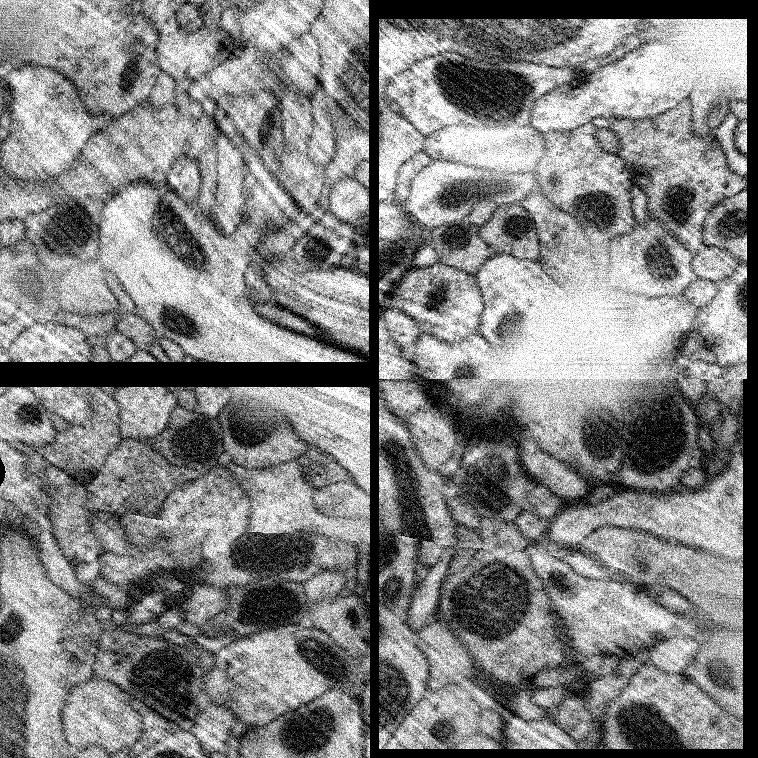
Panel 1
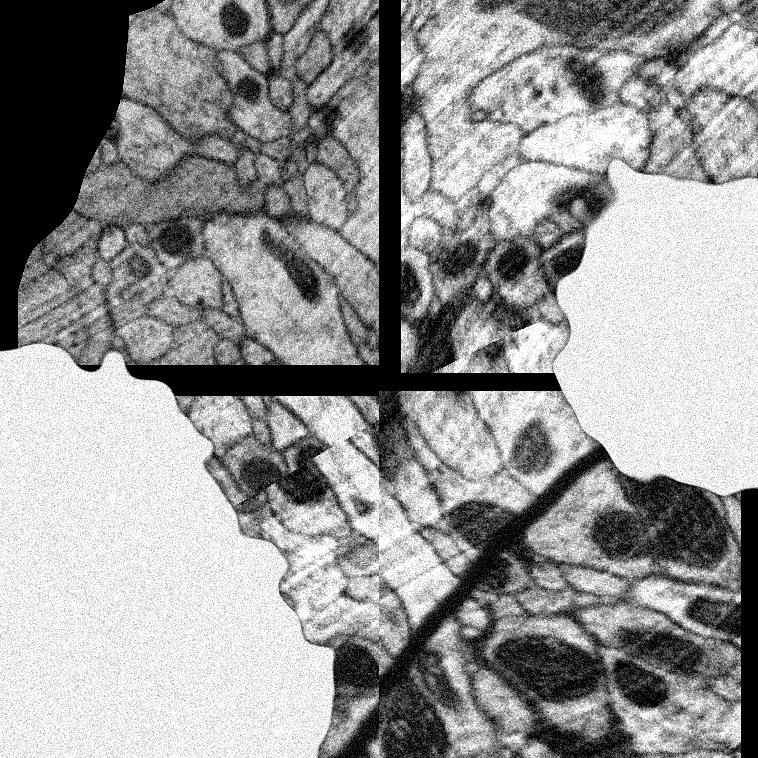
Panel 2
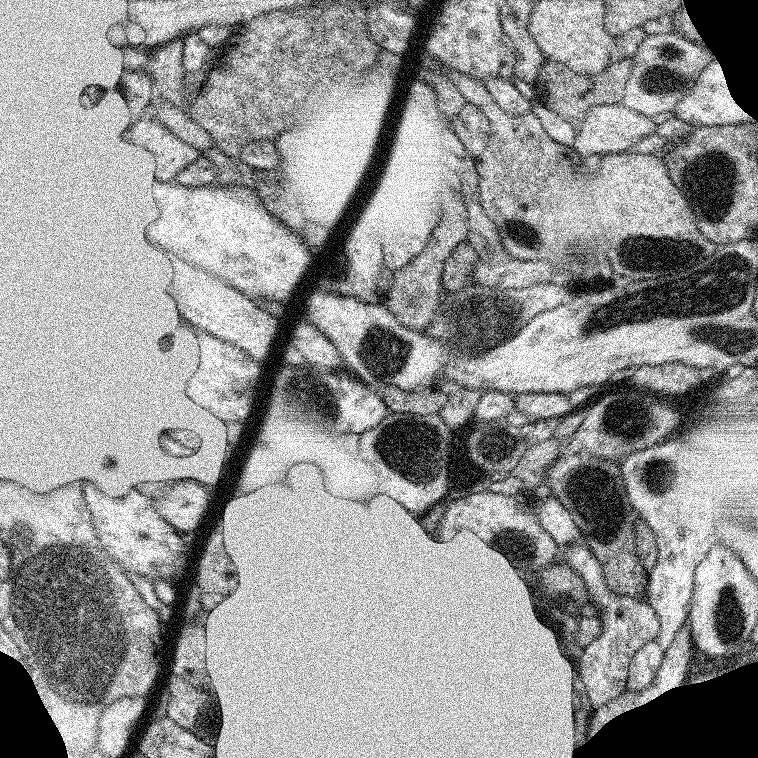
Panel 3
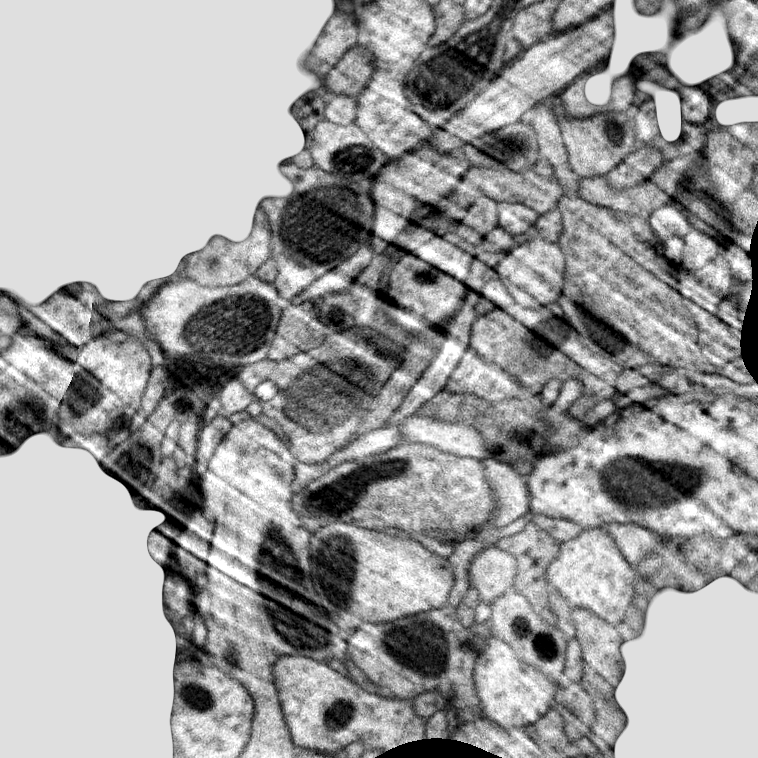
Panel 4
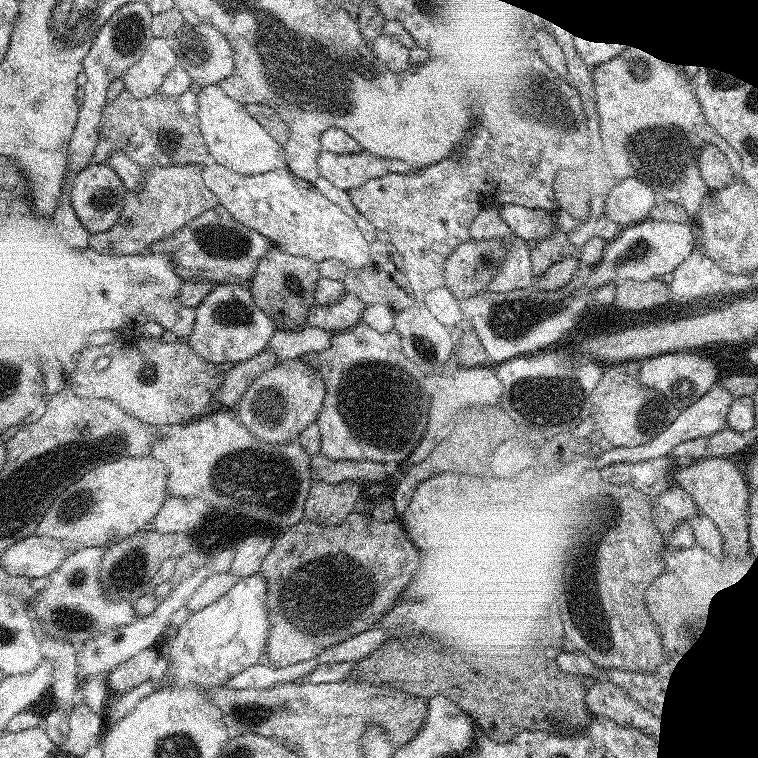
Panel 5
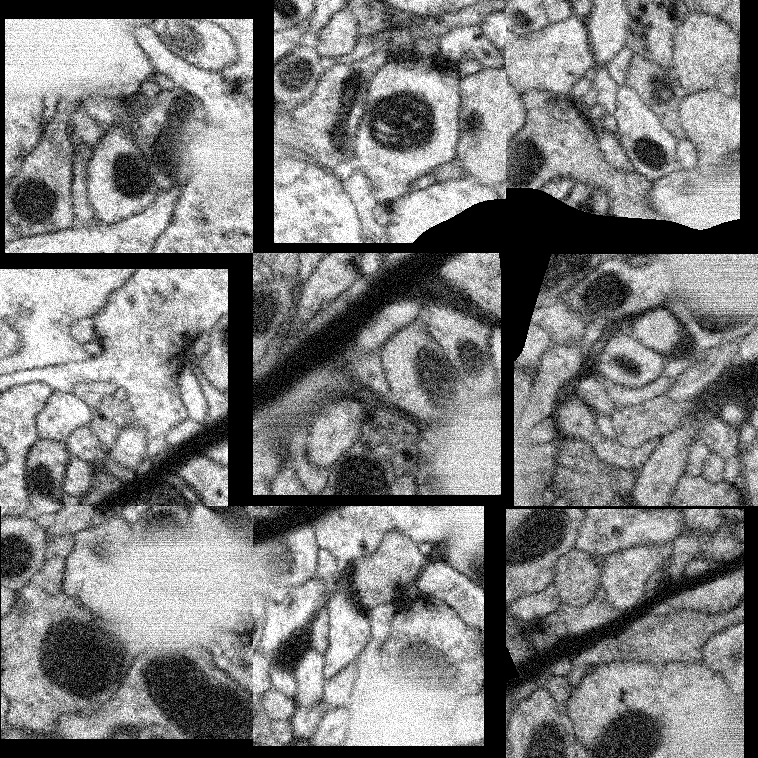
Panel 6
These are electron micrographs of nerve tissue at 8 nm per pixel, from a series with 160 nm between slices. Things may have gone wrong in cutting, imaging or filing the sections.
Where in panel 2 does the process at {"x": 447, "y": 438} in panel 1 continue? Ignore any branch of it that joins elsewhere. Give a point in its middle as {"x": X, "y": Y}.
{"x": 452, "y": 558}

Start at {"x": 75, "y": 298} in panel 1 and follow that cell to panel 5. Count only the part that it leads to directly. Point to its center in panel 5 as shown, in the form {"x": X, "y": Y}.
{"x": 631, "y": 415}

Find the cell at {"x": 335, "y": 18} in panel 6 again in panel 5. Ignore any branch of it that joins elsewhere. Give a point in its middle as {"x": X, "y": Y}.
{"x": 139, "y": 670}

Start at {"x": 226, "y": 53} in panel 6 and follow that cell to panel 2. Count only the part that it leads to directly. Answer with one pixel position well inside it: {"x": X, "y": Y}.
{"x": 749, "y": 1}

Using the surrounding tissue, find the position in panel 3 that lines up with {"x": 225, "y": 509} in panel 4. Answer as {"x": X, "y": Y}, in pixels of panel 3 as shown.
{"x": 615, "y": 362}

